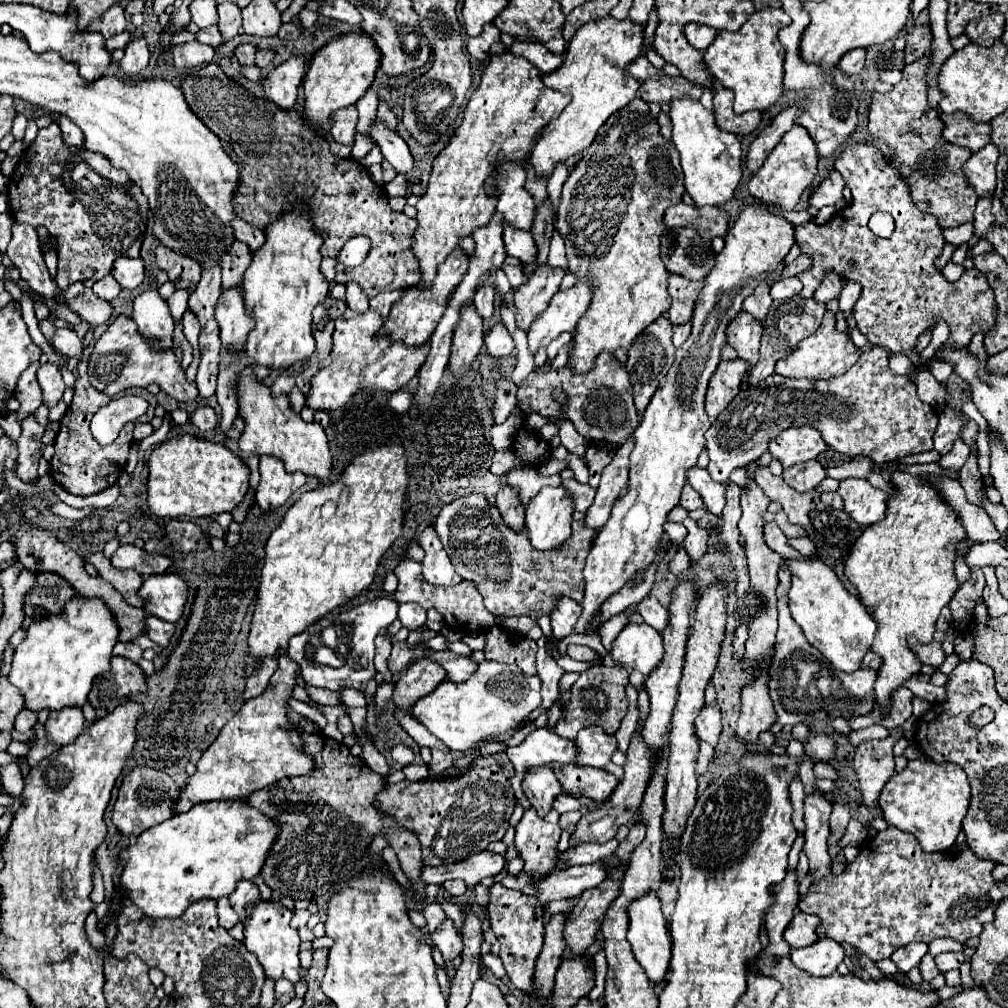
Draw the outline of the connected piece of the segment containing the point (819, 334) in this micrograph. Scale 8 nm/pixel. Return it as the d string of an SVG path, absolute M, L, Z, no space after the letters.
M828 313L828 319L824 319L824 323L820 325L820 329L802 339L796 349L786 355L784 359L780 359L776 363L776 373L782 375L782 377L810 377L810 379L830 379L830 377L836 377L836 375L842 375L846 373L854 363L856 359L860 357L858 353L858 347L854 347L852 343L848 343L846 339L846 333L838 333L836 327L834 327L834 317Z

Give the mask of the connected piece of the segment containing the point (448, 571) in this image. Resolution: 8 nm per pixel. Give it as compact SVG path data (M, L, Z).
M426 527L424 533L418 537L418 543L426 551L422 561L422 575L428 579L428 583L434 585L456 585L462 581L462 577L452 567L436 531L432 527Z

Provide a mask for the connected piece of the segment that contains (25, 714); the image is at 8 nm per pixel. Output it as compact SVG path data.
M20 711L20 715L16 717L16 725L14 729L20 731L20 733L26 733L32 729L32 725L36 723L36 715L32 715L30 711Z

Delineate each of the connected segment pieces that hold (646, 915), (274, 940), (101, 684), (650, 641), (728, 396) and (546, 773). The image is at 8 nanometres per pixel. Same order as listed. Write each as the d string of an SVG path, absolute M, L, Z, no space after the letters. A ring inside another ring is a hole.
M654 891L650 895L644 895L642 899L636 899L628 907L628 917L630 917L630 929L628 929L628 941L632 945L636 961L644 967L648 979L656 985L664 985L664 977L668 973L668 963L670 963L670 935L668 935L668 925L660 909L660 901L656 899Z
M260 901L256 907L248 909L248 917L244 919L244 945L250 953L254 953L260 961L260 965L266 971L266 977L272 981L278 979L288 979L292 983L300 981L300 961L298 961L298 951L300 951L300 937L294 927L290 927L292 911L282 907L278 901Z
M114 655L110 659L110 669L94 679L88 693L88 703L92 707L110 707L112 703L144 689L146 683L142 669L134 661Z
M628 623L614 639L610 657L648 677L662 663L662 635L646 623Z
M744 359L720 361L708 383L708 393L706 393L706 413L712 419L716 419L716 415L724 411L728 403L736 397L746 371L748 363L744 363Z
M548 765L534 767L526 773L522 781L522 791L530 799L532 807L540 817L546 817L546 813L552 809L556 797L562 793L562 787L558 779L554 777L552 769Z

